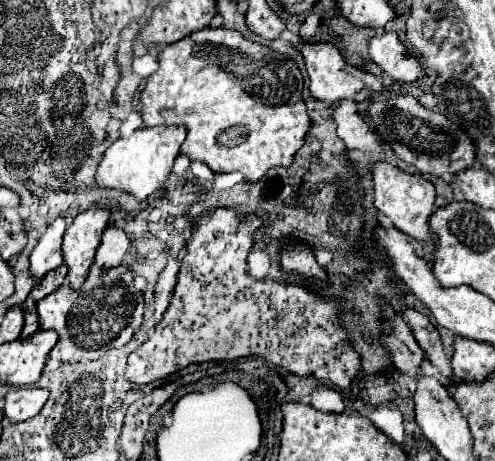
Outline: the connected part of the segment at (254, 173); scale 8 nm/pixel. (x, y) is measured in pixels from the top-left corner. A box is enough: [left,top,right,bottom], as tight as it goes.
[139,28,311,182]

